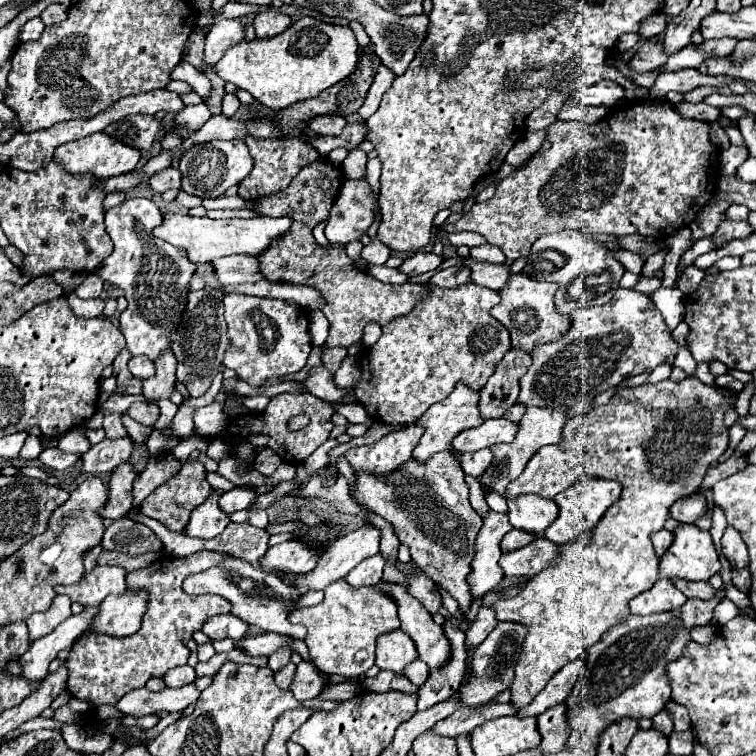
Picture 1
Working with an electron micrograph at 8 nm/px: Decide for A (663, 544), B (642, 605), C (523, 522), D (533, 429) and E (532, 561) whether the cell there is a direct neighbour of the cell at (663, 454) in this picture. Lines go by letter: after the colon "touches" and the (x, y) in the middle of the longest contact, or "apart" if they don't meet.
A: touches (652, 542)
B: touches (639, 594)
C: touches (529, 493)
D: touches (534, 454)
E: touches (549, 566)

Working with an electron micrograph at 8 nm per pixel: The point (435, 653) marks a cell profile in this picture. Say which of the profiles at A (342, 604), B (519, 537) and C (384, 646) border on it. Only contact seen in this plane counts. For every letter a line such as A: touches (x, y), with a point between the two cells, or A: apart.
A: touches (394, 600)
B: apart
C: touches (412, 641)

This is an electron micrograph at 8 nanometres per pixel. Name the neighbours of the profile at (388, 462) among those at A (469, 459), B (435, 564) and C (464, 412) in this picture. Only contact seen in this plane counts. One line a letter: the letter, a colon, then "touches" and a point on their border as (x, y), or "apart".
A: apart
B: touches (382, 475)
C: touches (420, 438)

